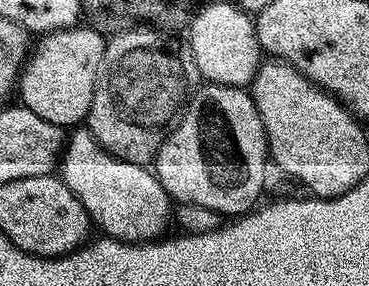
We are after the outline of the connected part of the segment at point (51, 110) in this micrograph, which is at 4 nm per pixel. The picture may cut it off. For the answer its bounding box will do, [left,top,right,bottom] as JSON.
[20,26,107,130]

